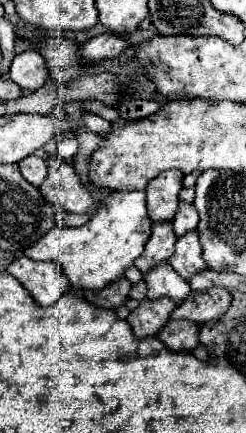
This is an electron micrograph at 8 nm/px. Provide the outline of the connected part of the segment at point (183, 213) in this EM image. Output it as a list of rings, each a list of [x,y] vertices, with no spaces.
[[[181,203],[179,209],[177,209],[177,213],[175,213],[175,219],[173,219],[175,235],[177,237],[183,237],[185,233],[195,231],[197,229],[197,223],[199,223],[199,217],[197,217],[195,207],[189,205],[189,203]]]

